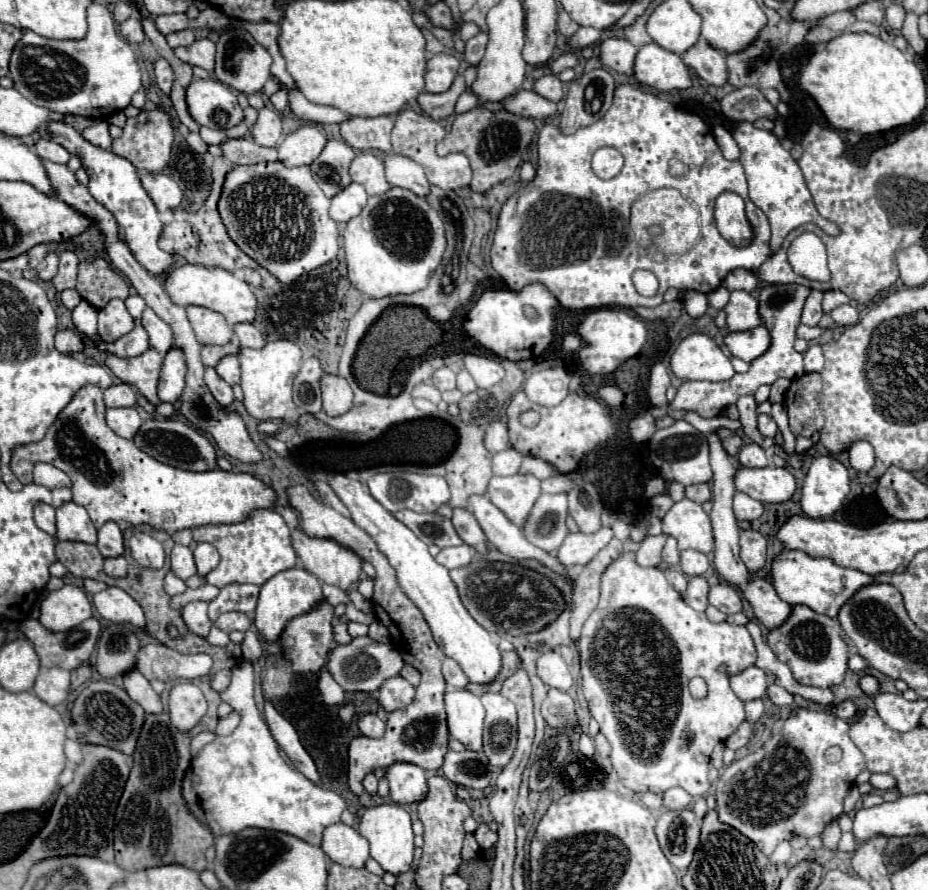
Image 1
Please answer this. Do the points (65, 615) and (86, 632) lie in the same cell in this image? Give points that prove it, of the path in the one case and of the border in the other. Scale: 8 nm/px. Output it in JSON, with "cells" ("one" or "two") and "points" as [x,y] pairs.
{"cells":"two","points":[[39,621],[49,631],[65,632],[78,627],[83,621],[96,615]]}

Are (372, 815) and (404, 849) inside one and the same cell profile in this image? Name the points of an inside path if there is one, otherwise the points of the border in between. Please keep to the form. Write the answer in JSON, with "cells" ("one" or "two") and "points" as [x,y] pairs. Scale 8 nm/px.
{"cells":"one","points":[[388,834]]}

